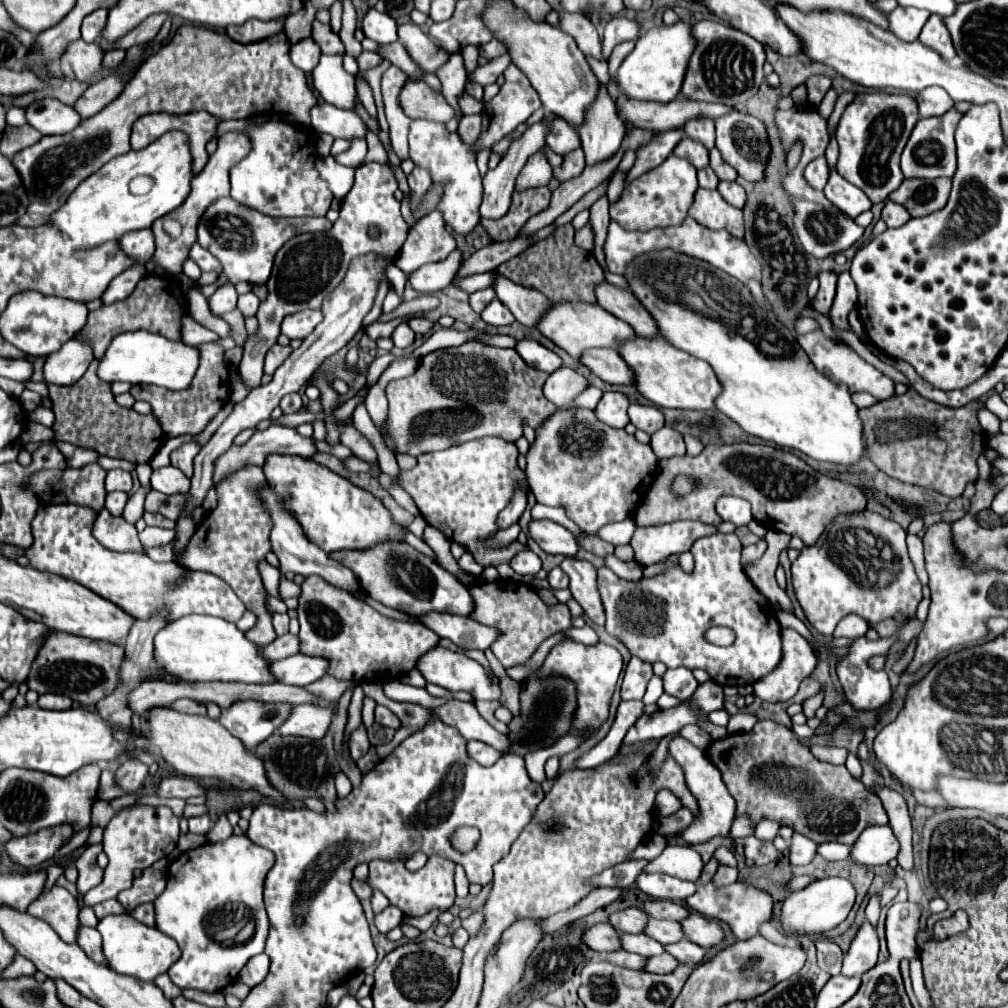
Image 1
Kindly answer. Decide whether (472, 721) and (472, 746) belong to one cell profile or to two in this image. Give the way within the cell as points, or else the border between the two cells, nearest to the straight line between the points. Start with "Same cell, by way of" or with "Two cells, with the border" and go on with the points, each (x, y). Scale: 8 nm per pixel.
Two cells, with the border (468, 740), (477, 740), (483, 743), (487, 743), (487, 745), (494, 747), (495, 749), (497, 749), (497, 751), (501, 751), (502, 754)

